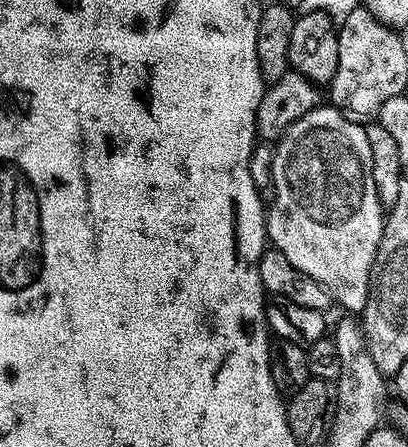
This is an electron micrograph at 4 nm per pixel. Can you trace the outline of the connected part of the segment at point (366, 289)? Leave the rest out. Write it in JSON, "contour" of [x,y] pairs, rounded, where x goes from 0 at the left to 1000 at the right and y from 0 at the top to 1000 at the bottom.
{"contour":[[[782,239],[755,248],[755,257],[725,266],[725,275],[716,275],[716,284],[706,284],[706,293],[691,304],[689,315],[669,327],[669,333],[672,353],[662,360],[662,396],[672,403],[672,452],[664,459],[659,452],[652,481],[652,528],[659,546],[681,557],[696,570],[696,579],[706,579],[706,588],[716,588],[716,597],[725,597],[725,606],[745,606],[745,615],[755,615],[775,633],[784,633],[797,647],[809,649],[811,667],[826,680],[831,673],[848,689],[850,702],[885,702],[907,658],[907,609],[917,595],[922,562],[931,553],[941,501],[941,463],[926,452],[922,409],[912,400],[912,338],[902,329],[902,302],[895,286],[875,268],[836,253],[831,244]]]}

